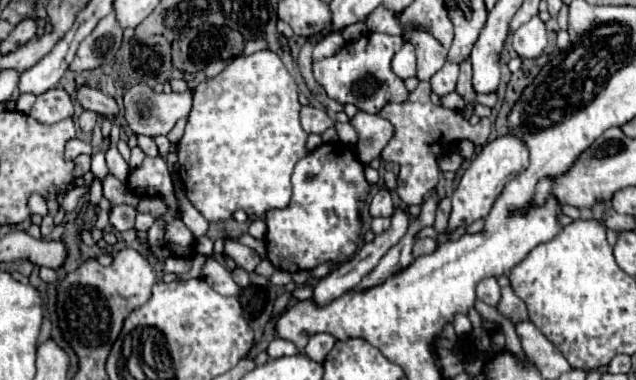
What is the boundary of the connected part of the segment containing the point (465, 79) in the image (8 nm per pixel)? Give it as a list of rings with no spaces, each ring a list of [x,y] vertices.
[[[462,61],[460,63],[460,79],[458,79],[458,85],[456,85],[456,93],[464,99],[464,107],[462,111],[476,101],[476,93],[474,93],[474,87],[472,87],[472,67],[470,67],[470,61]]]

